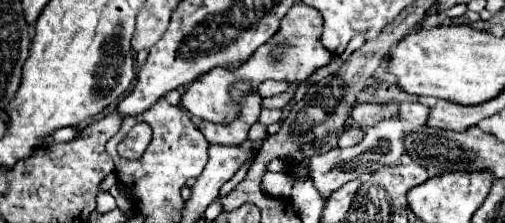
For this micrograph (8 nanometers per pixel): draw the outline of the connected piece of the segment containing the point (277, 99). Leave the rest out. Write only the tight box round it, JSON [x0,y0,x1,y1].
[263,86,295,108]

